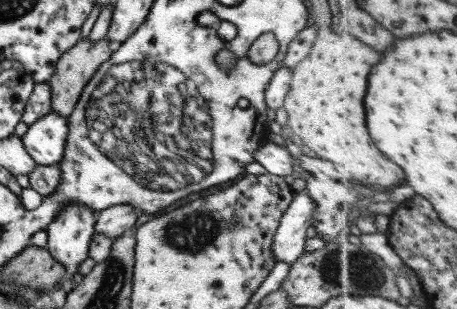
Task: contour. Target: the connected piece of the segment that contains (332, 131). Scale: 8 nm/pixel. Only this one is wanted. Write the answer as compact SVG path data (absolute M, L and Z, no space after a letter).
M321 19L317 28L317 33L307 56L300 65L296 64L291 69L291 80L288 91L284 96L283 108L287 115L287 125L296 135L302 139L302 143L314 151L316 156L332 163L339 165L356 165L356 163L364 163L364 167L368 169L368 175L364 175L364 182L367 185L378 186L381 190L387 191L392 185L404 185L404 181L408 181L404 169L400 169L396 163L392 163L384 153L380 153L380 149L376 147L376 143L372 141L370 133L368 133L368 125L366 125L366 93L368 93L368 77L374 69L374 65L378 65L382 59L382 55L378 51L374 51L368 43L362 43L360 39L354 35L338 35L334 33L326 19Z

